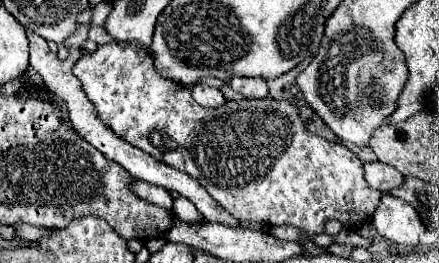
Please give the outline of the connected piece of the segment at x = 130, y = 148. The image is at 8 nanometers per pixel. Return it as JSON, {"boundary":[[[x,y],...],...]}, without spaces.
{"boundary":[[[27,30],[27,40],[29,40],[29,54],[31,54],[31,60],[29,60],[31,68],[35,68],[35,70],[43,76],[45,84],[49,86],[49,90],[51,90],[57,98],[61,98],[61,100],[67,104],[69,122],[73,124],[73,128],[75,128],[87,142],[91,142],[91,144],[93,144],[99,152],[103,152],[107,158],[111,158],[111,160],[115,160],[117,164],[121,164],[121,166],[123,166],[127,172],[131,172],[135,178],[145,180],[145,182],[149,182],[149,184],[163,186],[163,188],[167,188],[167,190],[175,190],[175,192],[179,192],[179,196],[189,198],[189,200],[197,206],[197,210],[205,216],[205,220],[209,220],[209,222],[221,222],[221,224],[225,224],[225,226],[239,226],[239,222],[237,222],[229,212],[225,212],[225,210],[209,196],[209,192],[205,192],[205,188],[203,188],[201,184],[197,184],[197,180],[193,180],[191,176],[185,176],[185,172],[177,172],[177,168],[171,168],[171,166],[167,166],[167,164],[161,164],[161,162],[153,160],[153,156],[149,156],[147,152],[141,152],[141,150],[135,148],[133,144],[125,142],[125,138],[117,136],[109,126],[105,126],[105,124],[101,122],[101,118],[97,116],[97,110],[93,108],[93,104],[91,104],[89,98],[85,96],[85,92],[83,92],[83,88],[81,88],[81,82],[79,82],[77,76],[73,74],[73,66],[75,66],[75,62],[81,58],[81,48],[69,48],[69,56],[67,56],[65,60],[59,60],[57,54],[53,54],[53,52],[49,50],[45,38],[41,38],[41,36],[37,36],[35,32],[29,32],[29,30]]]}

